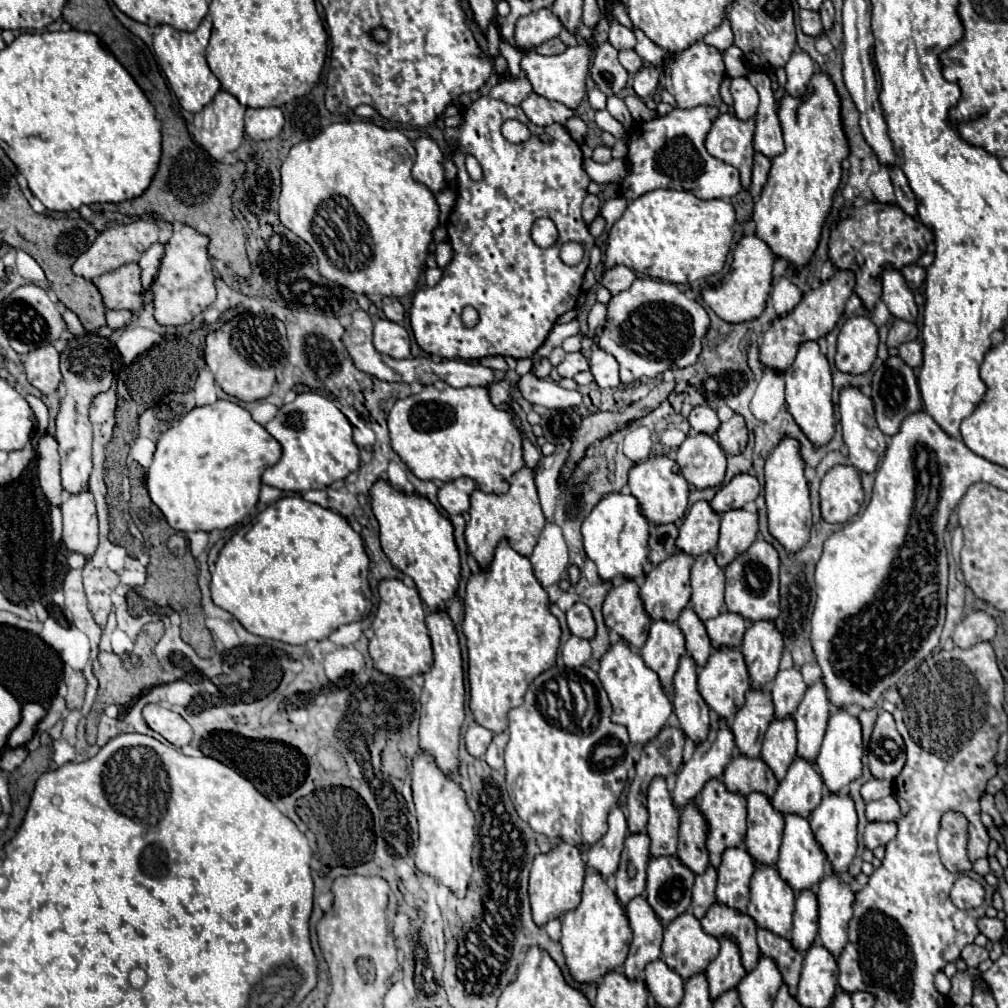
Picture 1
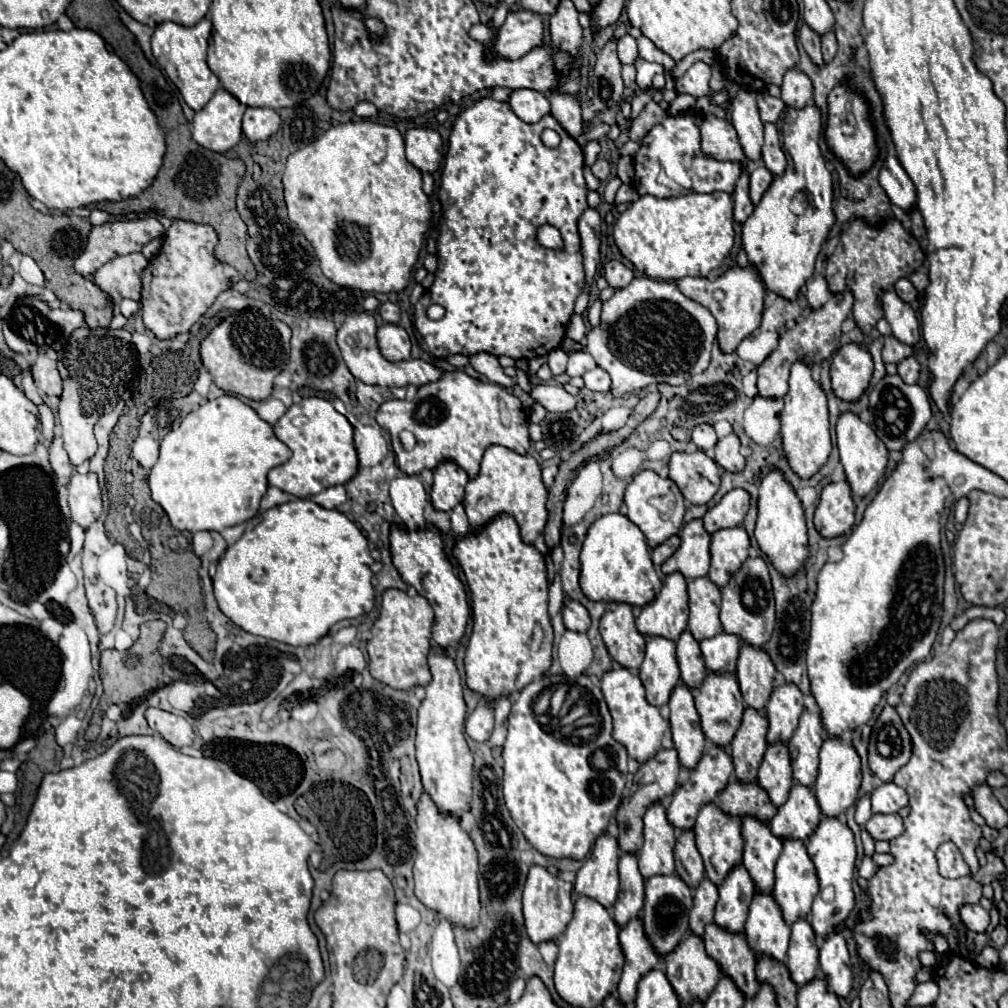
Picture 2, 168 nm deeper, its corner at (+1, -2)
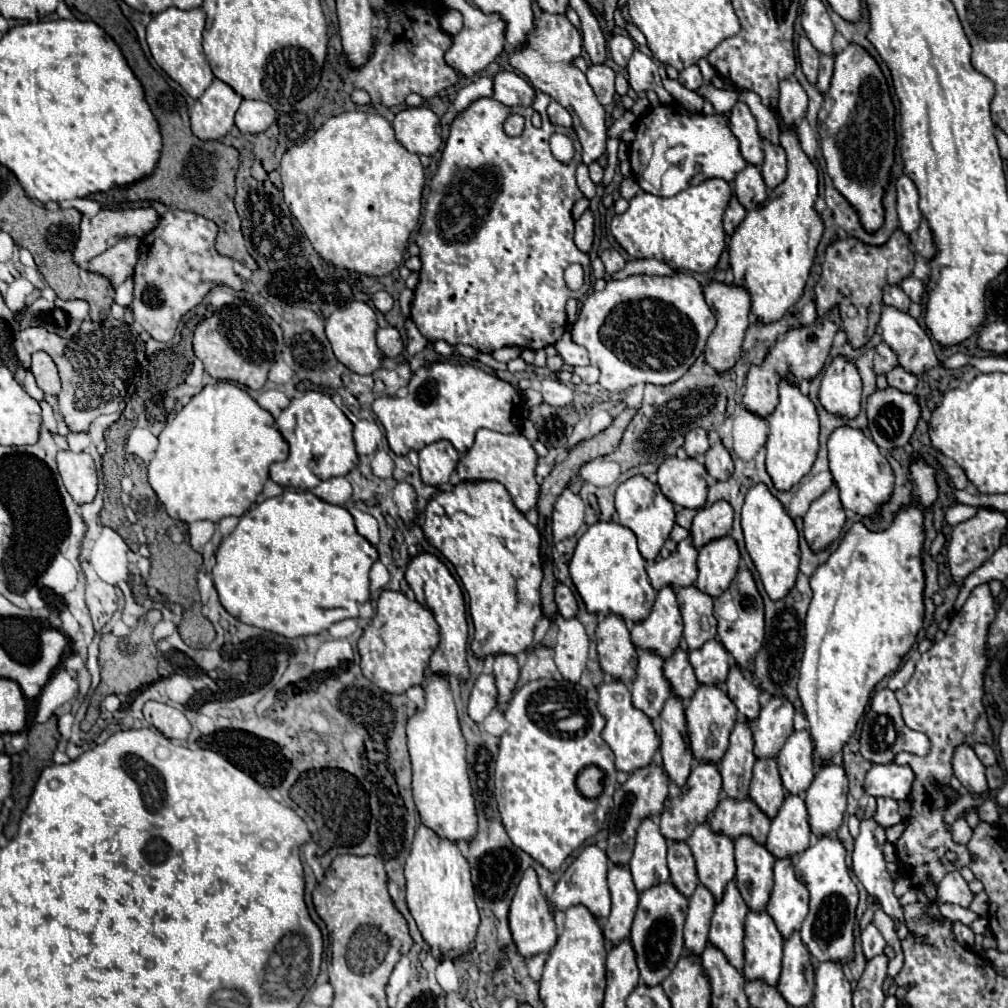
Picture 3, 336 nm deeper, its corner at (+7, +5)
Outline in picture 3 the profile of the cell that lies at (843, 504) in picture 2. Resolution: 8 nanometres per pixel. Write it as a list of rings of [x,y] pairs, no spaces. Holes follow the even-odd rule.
[[[833,486],[809,506],[803,518],[803,536],[813,552],[821,552],[839,538],[843,526],[845,510],[839,500],[839,490]]]

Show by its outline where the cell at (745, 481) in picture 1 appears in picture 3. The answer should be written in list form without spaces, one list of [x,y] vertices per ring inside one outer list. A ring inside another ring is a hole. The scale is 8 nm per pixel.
[[[715,502],[713,506],[701,508],[693,518],[691,526],[693,546],[701,548],[711,540],[727,536],[731,524],[733,524],[733,508],[729,502]]]

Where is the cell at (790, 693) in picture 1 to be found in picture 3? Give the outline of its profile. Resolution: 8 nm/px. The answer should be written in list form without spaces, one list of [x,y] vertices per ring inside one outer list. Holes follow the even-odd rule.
[[[771,698],[751,726],[755,756],[775,758],[793,732],[793,706],[787,698]]]

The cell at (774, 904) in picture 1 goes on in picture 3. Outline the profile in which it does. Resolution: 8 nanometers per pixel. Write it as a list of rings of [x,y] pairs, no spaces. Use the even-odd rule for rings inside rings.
[[[749,912],[745,918],[745,978],[761,980],[769,986],[777,986],[783,960],[783,936],[775,928],[767,912]]]

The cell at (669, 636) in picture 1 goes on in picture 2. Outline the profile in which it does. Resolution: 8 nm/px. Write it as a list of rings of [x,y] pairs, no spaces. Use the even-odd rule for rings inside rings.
[[[649,637],[639,677],[647,689],[647,701],[661,707],[669,701],[673,687],[679,683],[679,665],[675,641],[665,637]]]

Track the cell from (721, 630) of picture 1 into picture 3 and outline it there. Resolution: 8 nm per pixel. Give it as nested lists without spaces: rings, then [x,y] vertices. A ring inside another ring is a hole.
[[[717,640],[705,642],[701,650],[691,650],[689,662],[695,670],[695,678],[699,684],[717,688],[725,686],[729,672],[729,654]]]

